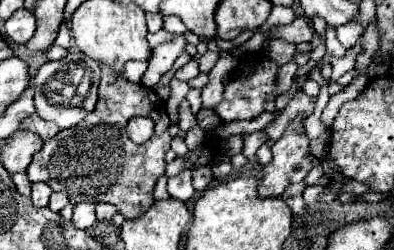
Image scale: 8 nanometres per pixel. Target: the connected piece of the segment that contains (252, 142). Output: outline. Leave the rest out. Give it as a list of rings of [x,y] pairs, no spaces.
[[[255,131],[251,135],[243,135],[243,141],[245,141],[245,147],[243,147],[243,155],[255,163],[255,151],[267,141],[267,135],[263,131]]]

